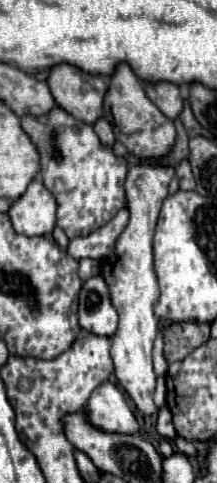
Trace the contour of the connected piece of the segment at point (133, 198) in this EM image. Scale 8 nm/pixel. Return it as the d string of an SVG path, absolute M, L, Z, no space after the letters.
M138 163L128 169L124 187L126 187L126 201L130 209L130 221L114 247L114 255L100 261L102 277L110 289L112 305L120 317L116 335L110 339L114 375L122 385L122 389L130 395L142 417L152 417L158 413L158 407L154 403L156 373L152 369L152 343L158 335L158 321L154 319L158 281L152 265L152 235L160 213L160 203L168 195L168 185L172 177L174 177L174 167Z

